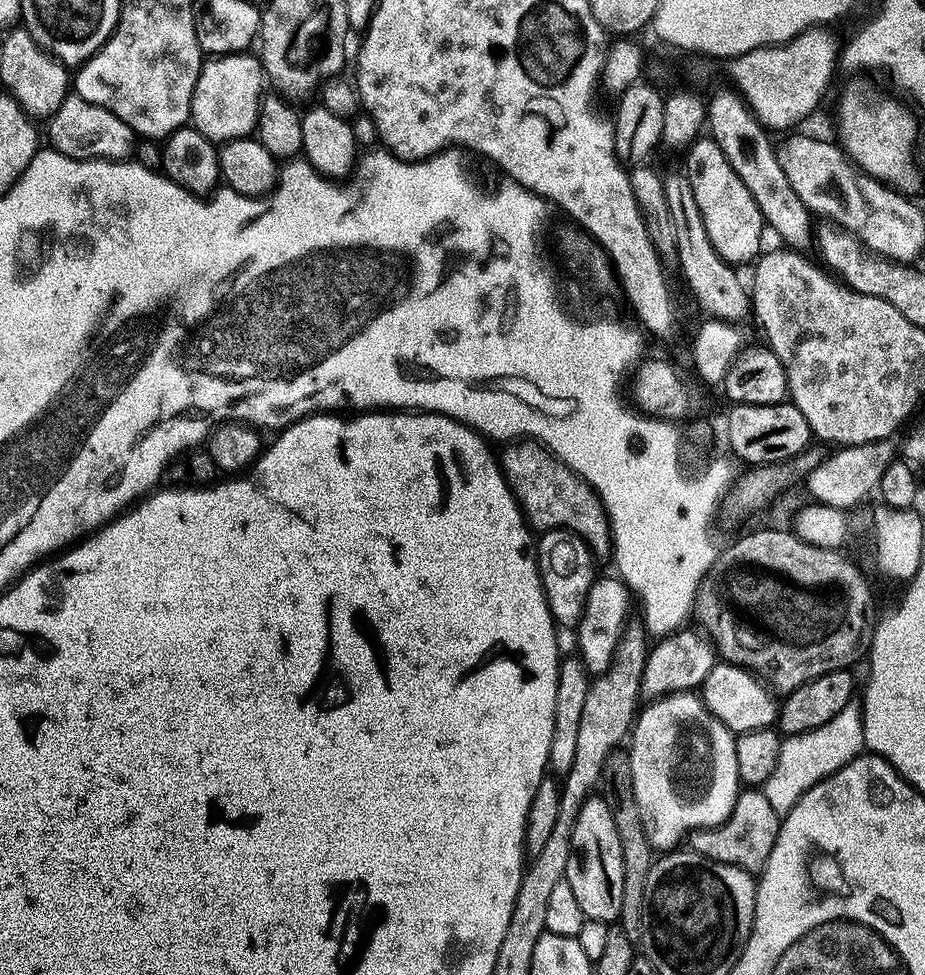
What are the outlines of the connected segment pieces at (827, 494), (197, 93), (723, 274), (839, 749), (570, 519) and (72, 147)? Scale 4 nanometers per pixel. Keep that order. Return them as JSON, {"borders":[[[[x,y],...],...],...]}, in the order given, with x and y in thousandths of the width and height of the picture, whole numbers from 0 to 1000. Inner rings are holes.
{"borders":[[[[963,451],[903,463],[903,467],[899,470],[895,471],[894,469],[885,479],[874,486],[871,495],[874,495],[874,503],[879,510],[877,512],[885,518],[899,520],[911,525],[917,525],[919,521],[930,518],[943,505],[945,507],[950,502],[955,488],[957,488],[959,482],[970,473],[971,457],[970,455],[968,457],[968,455],[969,453]]],[[[272,55],[229,59],[222,65],[210,92],[206,126],[235,150],[251,144],[267,144],[281,125],[281,104],[288,97],[288,77],[282,63]]],[[[738,175],[731,176],[728,181],[717,182],[720,203],[726,216],[729,234],[732,237],[733,268],[739,277],[739,285],[744,289],[744,295],[752,303],[752,308],[766,320],[770,328],[783,329],[791,333],[803,333],[808,324],[815,320],[815,308],[804,296],[800,283],[795,274],[786,271],[772,256],[772,248],[768,248],[768,240],[763,240],[763,228],[759,228],[759,215],[755,215],[755,207],[750,203],[748,186]]],[[[923,718],[919,724],[915,724],[910,732],[899,737],[893,745],[869,754],[851,756],[844,762],[842,786],[824,806],[825,814],[840,835],[845,839],[852,837],[862,823],[886,802],[889,798],[886,790],[893,790],[894,795],[908,792],[936,770],[933,721]]],[[[565,452],[552,456],[545,468],[543,479],[563,521],[576,545],[618,546],[630,552],[645,573],[663,569],[665,565],[661,534],[643,504],[627,488],[622,488],[597,465],[579,452]],[[584,471],[584,490],[578,472]]],[[[75,96],[71,105],[67,105],[67,111],[63,113],[63,117],[56,119],[51,131],[56,138],[55,151],[68,160],[81,164],[134,166],[142,161],[138,159],[146,154],[149,147],[147,136],[141,133],[141,129],[136,129],[136,125],[132,125],[132,121],[119,117],[119,113],[110,113],[110,109],[93,105],[81,96]]]]}

